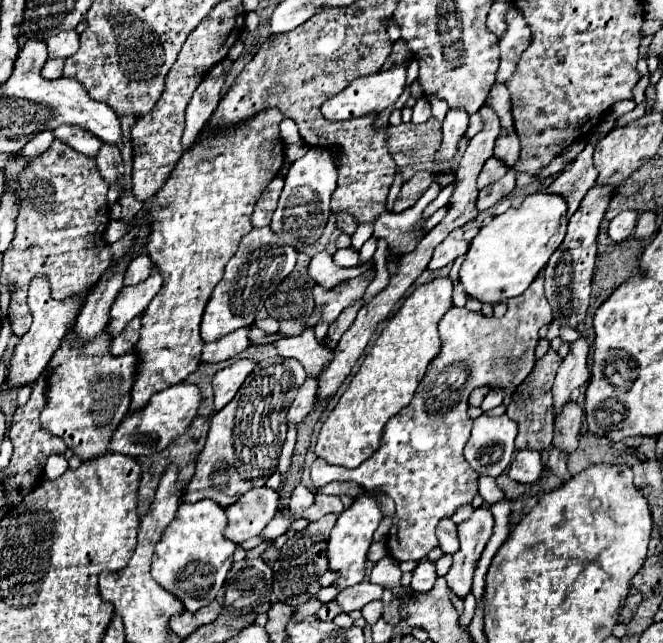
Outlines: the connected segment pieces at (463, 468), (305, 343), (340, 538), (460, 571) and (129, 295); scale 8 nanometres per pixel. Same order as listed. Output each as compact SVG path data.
M537 276L531 282L531 286L521 296L511 298L507 306L509 310L503 318L487 318L481 312L469 312L467 308L453 306L439 322L439 334L443 340L439 358L435 358L435 362L431 362L431 368L427 368L427 374L419 382L419 388L411 404L385 424L381 446L373 452L373 456L355 470L343 466L331 466L323 458L317 458L311 466L311 480L315 488L321 488L333 480L351 480L363 486L363 490L381 490L395 500L397 510L393 516L393 526L387 546L391 550L389 554L397 562L427 558L427 554L439 546L435 534L439 520L451 518L457 508L471 504L473 498L479 494L477 492L479 474L463 458L463 446L469 438L473 424L473 420L467 416L469 394L479 386L489 386L489 388L501 388L507 396L511 396L513 390L529 376L529 372L535 366L535 346L539 340L537 332L541 326L551 324L553 320L553 312L543 290L543 276Z
M309 328L303 330L299 336L281 338L273 344L275 344L279 356L299 360L303 364L307 376L321 374L321 368L333 358L333 350L317 350L315 334L309 332Z
M369 492L357 496L355 502L353 502L353 506L347 508L339 516L335 528L331 530L331 538L329 538L329 544L327 544L329 570L333 570L333 572L339 574L339 578L333 582L333 586L337 586L339 590L363 582L367 552L369 552L369 546L373 542L373 532L377 530L377 526L379 526L381 520L383 520L383 514L379 510L379 500L375 496L371 496Z
M477 508L467 522L459 524L461 548L453 554L453 566L445 580L453 594L461 600L465 600L465 596L471 592L473 572L493 534L493 526L495 522L489 508Z
M153 264L153 270L145 282L141 282L137 286L123 286L123 290L119 292L119 298L115 300L115 304L111 308L109 330L113 336L121 334L123 328L127 326L127 322L145 310L145 306L151 302L151 298L159 292L161 284L163 284L161 272Z

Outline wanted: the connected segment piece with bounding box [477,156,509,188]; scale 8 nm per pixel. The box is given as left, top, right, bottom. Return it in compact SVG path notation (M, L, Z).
M489 158L487 162L485 162L485 166L483 166L483 170L481 170L481 174L479 174L479 180L477 180L477 186L479 188L483 188L483 186L487 186L487 184L491 184L491 182L497 182L499 178L503 178L505 176L505 172L507 172L509 168L505 166L505 162L501 162L499 158Z

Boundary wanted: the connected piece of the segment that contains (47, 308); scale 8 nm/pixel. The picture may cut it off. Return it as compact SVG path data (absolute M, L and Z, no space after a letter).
M35 276L31 281L31 288L29 288L29 306L33 312L33 324L31 330L19 340L19 344L13 350L11 362L9 362L9 382L7 390L19 388L19 386L29 386L33 382L37 382L37 378L45 372L53 352L59 348L67 328L73 324L75 314L79 314L79 304L83 300L81 298L67 298L63 302L53 300L50 294L50 287L46 276Z

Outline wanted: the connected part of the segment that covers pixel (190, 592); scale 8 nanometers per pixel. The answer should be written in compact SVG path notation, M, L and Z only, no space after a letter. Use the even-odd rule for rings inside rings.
M199 500L195 504L181 502L175 520L165 528L155 546L151 576L163 584L165 590L181 598L189 612L195 612L215 600L217 590L223 586L227 572L233 566L233 552L237 544L223 538L227 524L225 518L225 510L211 500Z

